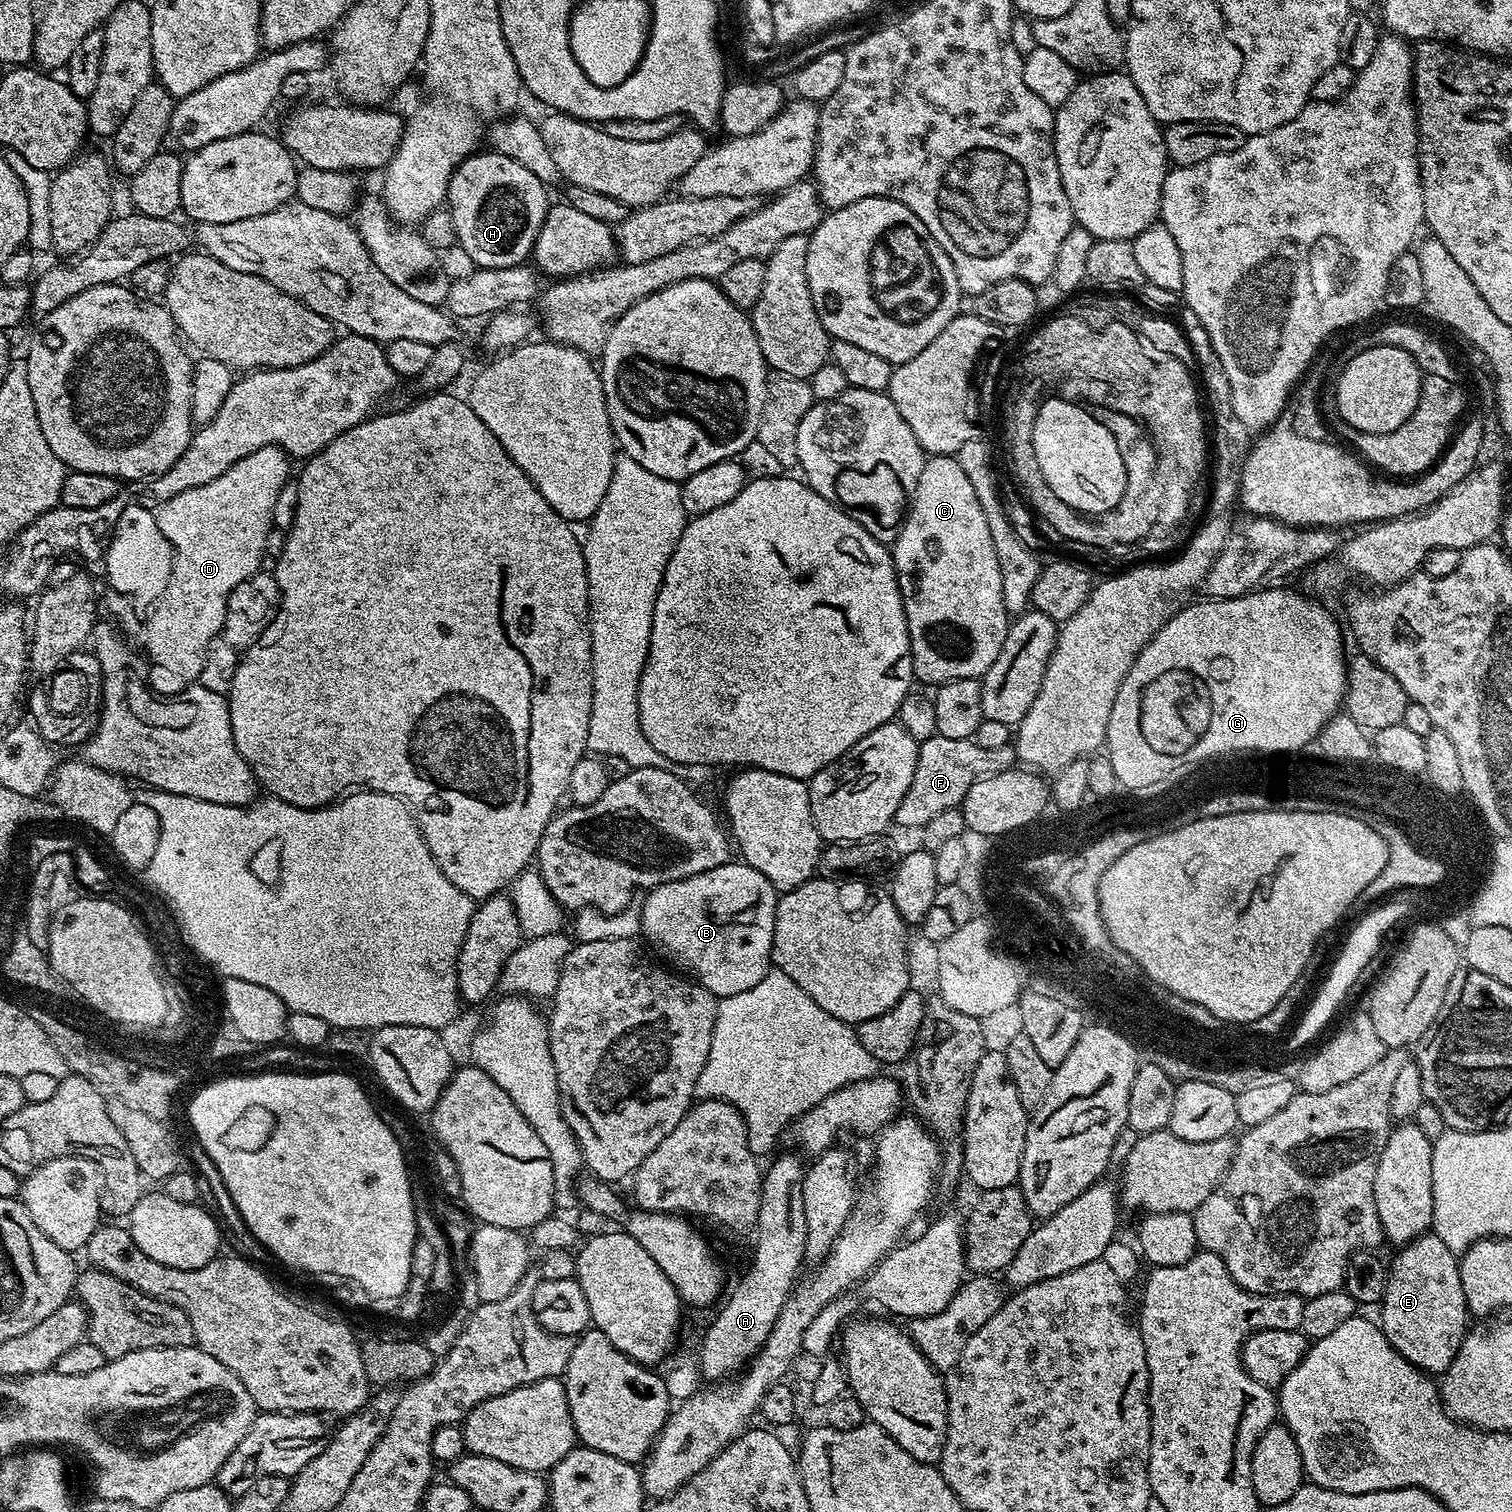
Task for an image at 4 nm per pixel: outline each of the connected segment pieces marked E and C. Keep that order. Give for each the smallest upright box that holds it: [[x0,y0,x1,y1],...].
[[1378,1232,1470,1374],[891,456,1010,686]]

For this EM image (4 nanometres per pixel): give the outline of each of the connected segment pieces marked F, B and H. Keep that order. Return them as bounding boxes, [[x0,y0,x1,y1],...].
[[895,735,1017,829],[640,862,778,998],[446,150,550,268]]

